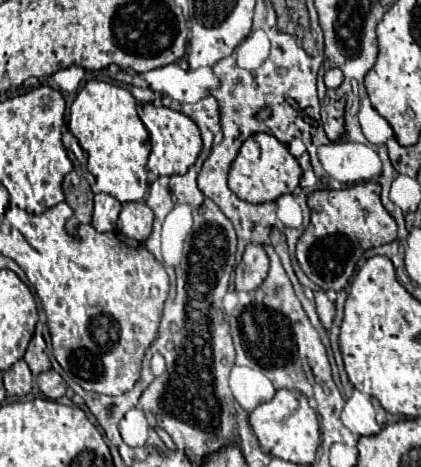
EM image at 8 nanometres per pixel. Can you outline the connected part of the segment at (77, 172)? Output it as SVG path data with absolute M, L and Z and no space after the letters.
M65 133L63 141L73 161L73 171L63 179L65 201L75 211L75 219L79 223L91 223L93 191L91 191L91 173L87 171L87 153L79 147L77 139L71 133Z

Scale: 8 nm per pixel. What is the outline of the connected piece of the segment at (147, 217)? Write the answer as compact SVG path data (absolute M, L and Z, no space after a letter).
M145 201L123 205L117 221L119 233L143 243L151 235L151 227L153 227L153 211L145 205Z

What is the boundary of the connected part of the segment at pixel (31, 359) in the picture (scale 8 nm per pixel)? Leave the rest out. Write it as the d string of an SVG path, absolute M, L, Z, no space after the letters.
M39 333L31 339L31 343L29 343L27 353L25 353L23 359L25 359L25 363L29 365L29 369L31 369L31 373L33 373L35 377L37 377L39 373L51 369L51 361L49 361L47 345L45 345L45 341L43 341L43 337L41 337Z

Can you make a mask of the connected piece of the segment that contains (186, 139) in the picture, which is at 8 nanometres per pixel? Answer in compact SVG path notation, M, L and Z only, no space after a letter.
M147 103L141 109L141 121L149 131L151 139L151 155L147 161L147 167L155 175L175 175L175 173L187 173L187 169L195 163L199 151L201 151L201 135L195 125L195 121L179 111L173 111L163 105Z

